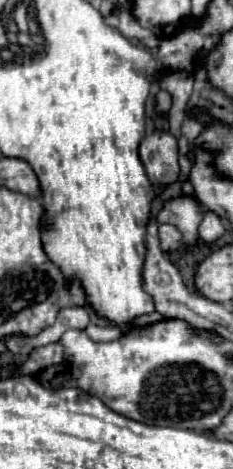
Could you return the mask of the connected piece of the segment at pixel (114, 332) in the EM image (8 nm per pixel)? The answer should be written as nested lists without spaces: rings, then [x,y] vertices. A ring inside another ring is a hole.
[[[90,324],[88,326],[88,335],[92,339],[98,339],[98,341],[110,341],[110,339],[118,339],[118,335],[122,335],[122,327],[116,327],[116,325],[109,325],[106,327],[98,327],[97,325]]]

